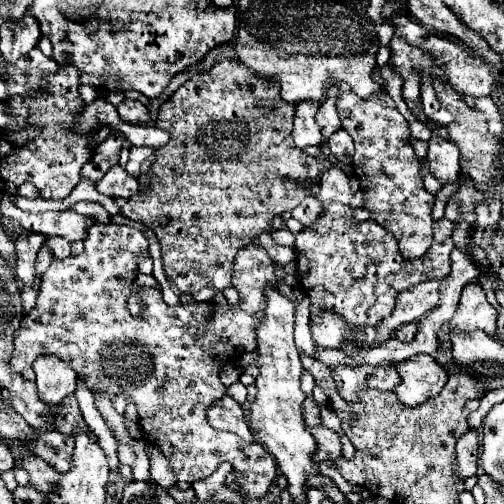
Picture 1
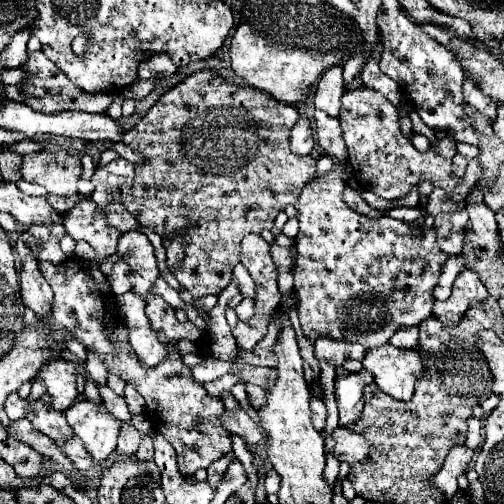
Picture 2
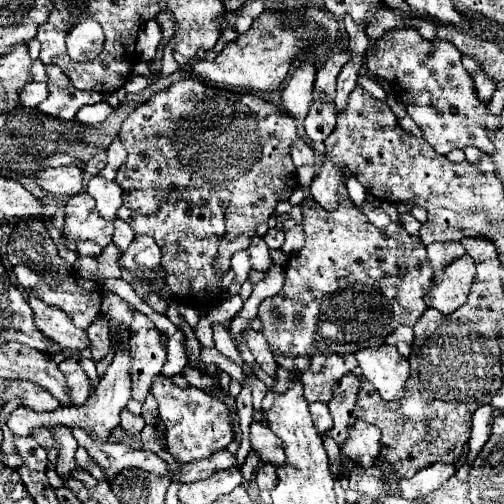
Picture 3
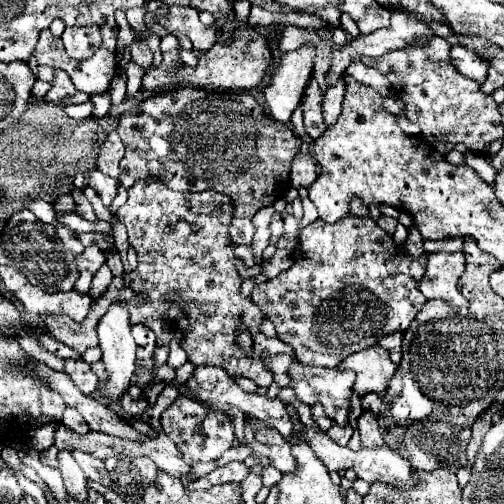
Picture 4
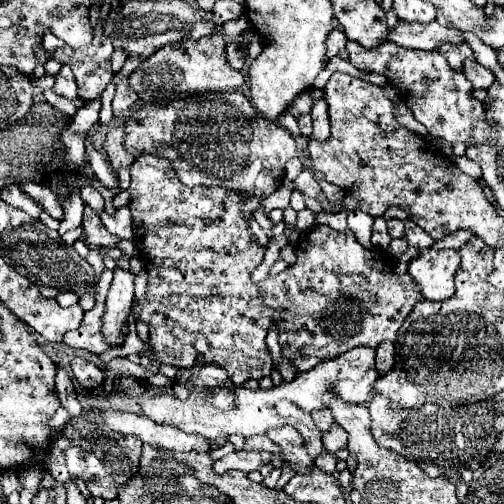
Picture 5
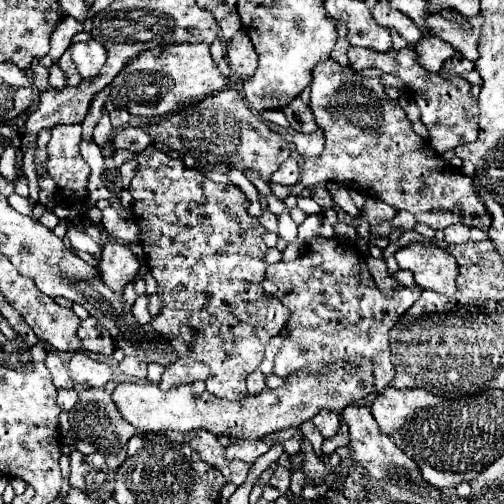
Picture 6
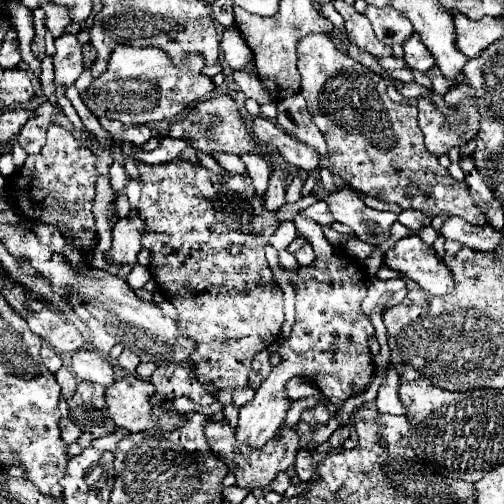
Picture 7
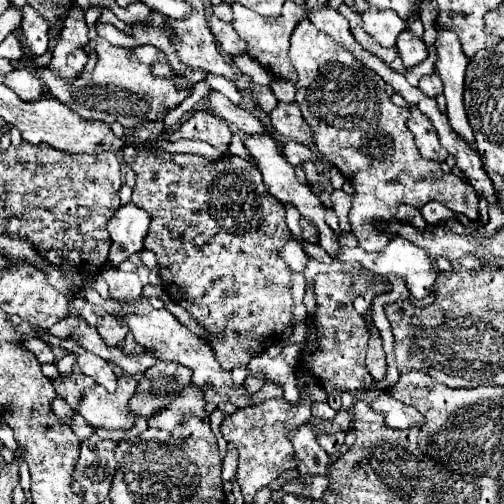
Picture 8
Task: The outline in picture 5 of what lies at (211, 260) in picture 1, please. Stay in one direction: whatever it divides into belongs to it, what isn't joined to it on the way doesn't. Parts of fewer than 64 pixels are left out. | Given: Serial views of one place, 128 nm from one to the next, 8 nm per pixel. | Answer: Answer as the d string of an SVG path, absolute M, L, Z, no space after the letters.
M208 92L186 96L160 108L140 108L128 116L124 132L124 148L134 158L144 152L170 160L178 180L186 186L222 186L226 190L258 198L266 198L278 190L286 162L298 156L298 146L292 134L288 132L288 144L282 144L284 128L272 120L264 120L242 92Z

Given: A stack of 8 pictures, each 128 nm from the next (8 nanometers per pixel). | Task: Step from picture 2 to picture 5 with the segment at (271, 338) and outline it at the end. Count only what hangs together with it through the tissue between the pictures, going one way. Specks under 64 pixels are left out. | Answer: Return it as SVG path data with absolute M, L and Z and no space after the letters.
M314 224L308 232L304 232L302 238L298 240L296 264L288 266L274 278L268 276L266 280L262 280L258 284L258 292L264 304L280 314L274 320L280 334L280 344L286 344L284 348L288 350L284 354L288 354L290 358L296 356L296 360L306 360L306 358L328 360L356 346L376 348L382 340L396 340L398 330L406 320L406 316L412 312L416 302L424 300L412 276L410 274L398 276L392 270L392 264L382 250L372 248L370 252L356 240L352 230L338 232L326 224Z

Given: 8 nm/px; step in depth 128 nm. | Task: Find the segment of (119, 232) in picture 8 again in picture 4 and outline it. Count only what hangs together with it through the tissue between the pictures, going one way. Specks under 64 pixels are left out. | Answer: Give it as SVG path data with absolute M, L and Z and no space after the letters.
M120 300L112 302L108 312L100 318L100 322L98 322L98 338L100 338L102 362L106 364L106 372L108 372L108 380L100 388L102 398L98 402L104 404L106 408L110 408L112 404L118 404L122 400L122 396L128 392L128 386L130 386L134 370L136 370L136 364L134 364L136 362L136 344L134 344L132 332L130 332L128 310L124 308L124 304Z

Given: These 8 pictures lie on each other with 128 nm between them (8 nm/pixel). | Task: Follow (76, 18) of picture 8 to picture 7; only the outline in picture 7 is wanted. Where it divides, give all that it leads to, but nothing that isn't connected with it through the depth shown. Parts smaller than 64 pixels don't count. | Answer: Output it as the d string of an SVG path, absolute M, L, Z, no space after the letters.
M62 34L60 38L56 38L56 56L54 56L56 78L54 78L54 82L56 82L56 96L58 96L58 102L64 110L64 114L70 118L74 128L80 132L76 136L78 144L84 146L84 148L90 148L92 146L90 132L82 124L82 120L76 114L70 100L64 98L64 86L72 86L84 70L84 64L80 60L80 48L82 48L82 44L76 40L76 34Z

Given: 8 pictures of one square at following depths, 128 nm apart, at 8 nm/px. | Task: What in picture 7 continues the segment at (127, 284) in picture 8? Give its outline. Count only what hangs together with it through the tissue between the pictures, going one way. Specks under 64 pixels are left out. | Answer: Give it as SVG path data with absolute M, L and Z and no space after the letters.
M134 266L132 268L132 272L130 272L130 276L128 276L128 284L130 284L130 288L140 288L144 282L148 282L150 280L150 272L148 272L148 268L146 266Z

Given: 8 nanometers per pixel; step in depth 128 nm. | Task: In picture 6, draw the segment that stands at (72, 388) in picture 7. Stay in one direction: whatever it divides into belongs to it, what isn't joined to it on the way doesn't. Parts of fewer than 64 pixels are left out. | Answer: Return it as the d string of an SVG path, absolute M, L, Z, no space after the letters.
M59 389L57 396L57 405L62 411L70 411L78 401L78 392L76 390Z

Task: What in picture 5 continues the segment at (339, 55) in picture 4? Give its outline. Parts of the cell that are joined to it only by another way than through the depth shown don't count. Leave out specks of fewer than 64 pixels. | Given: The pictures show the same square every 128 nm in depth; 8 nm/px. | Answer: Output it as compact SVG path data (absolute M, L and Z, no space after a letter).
M400 20L398 26L388 32L388 40L402 46L402 48L434 50L442 42L460 44L462 42L462 32L456 32L452 28L444 28L436 20L430 22L430 24L402 22Z

